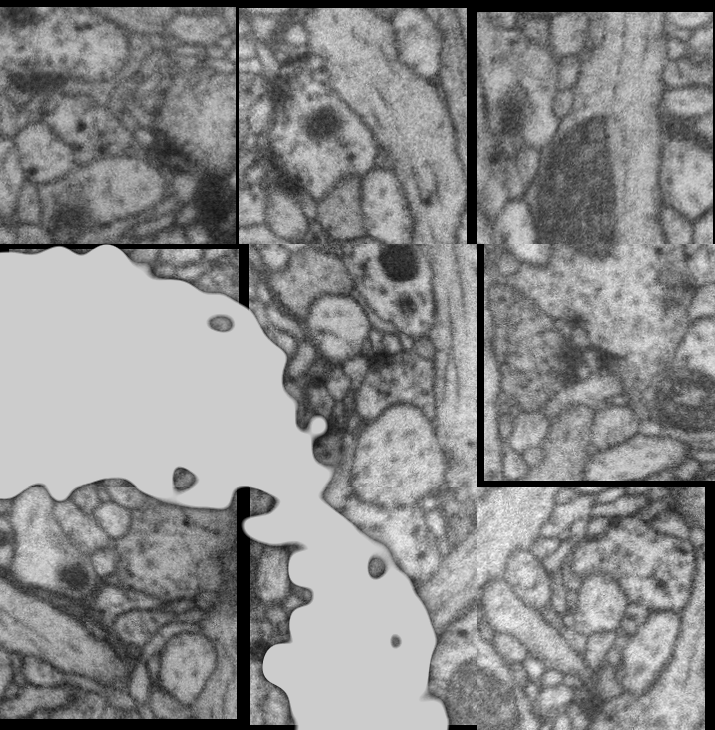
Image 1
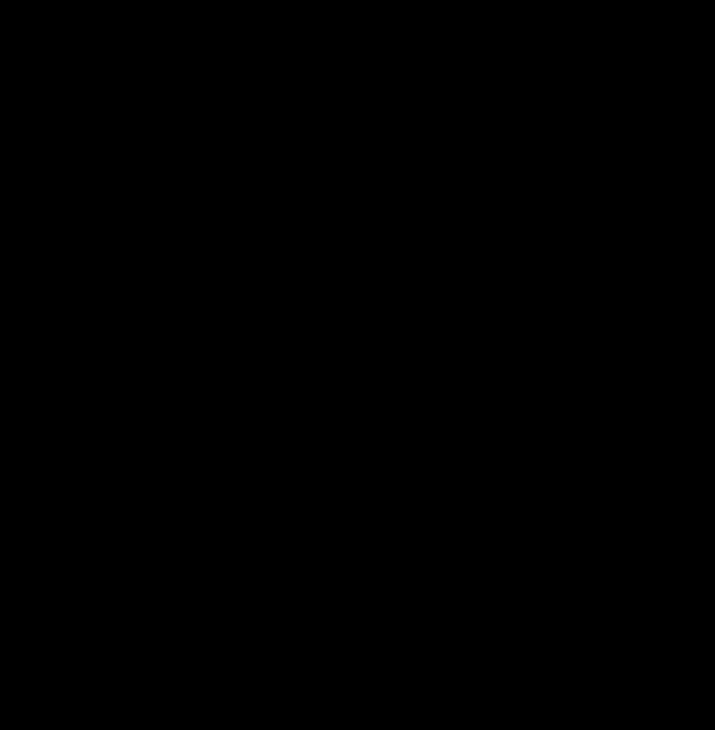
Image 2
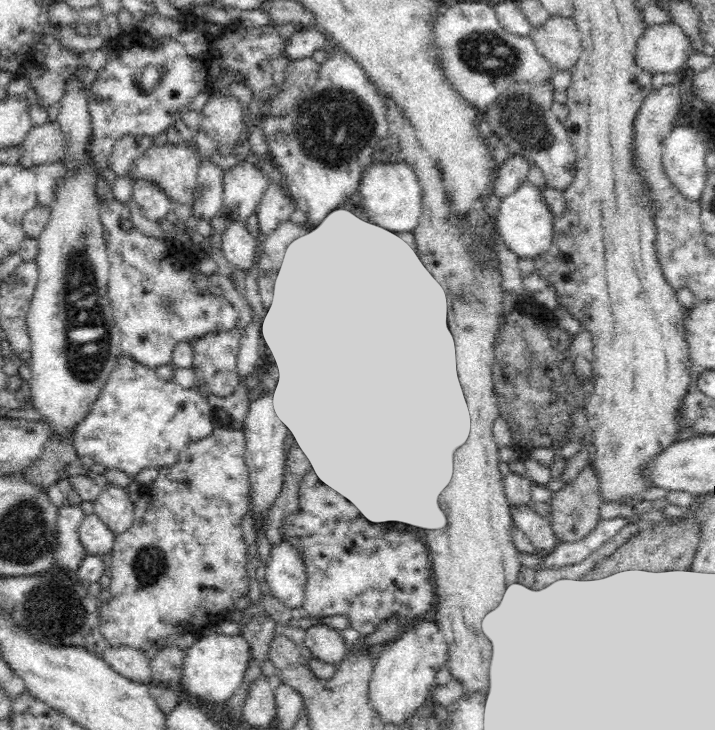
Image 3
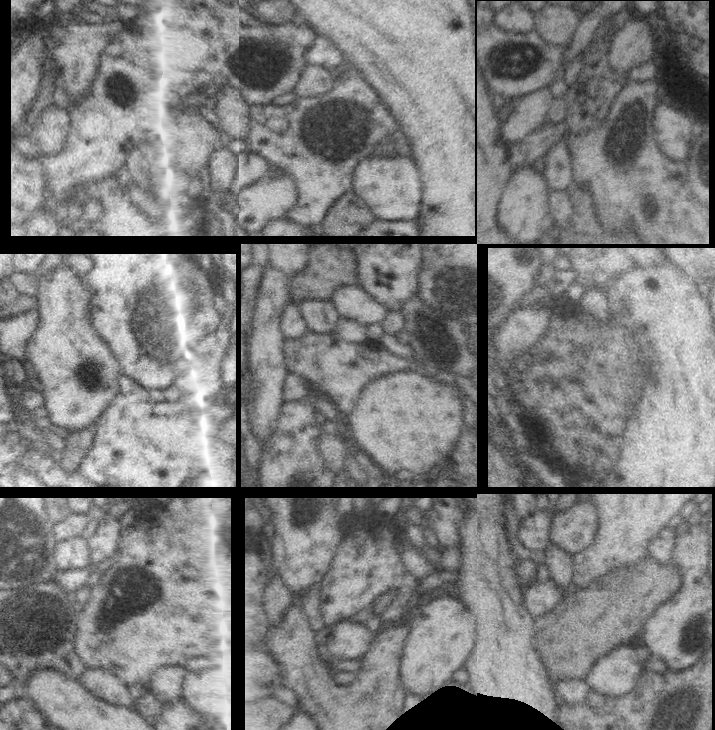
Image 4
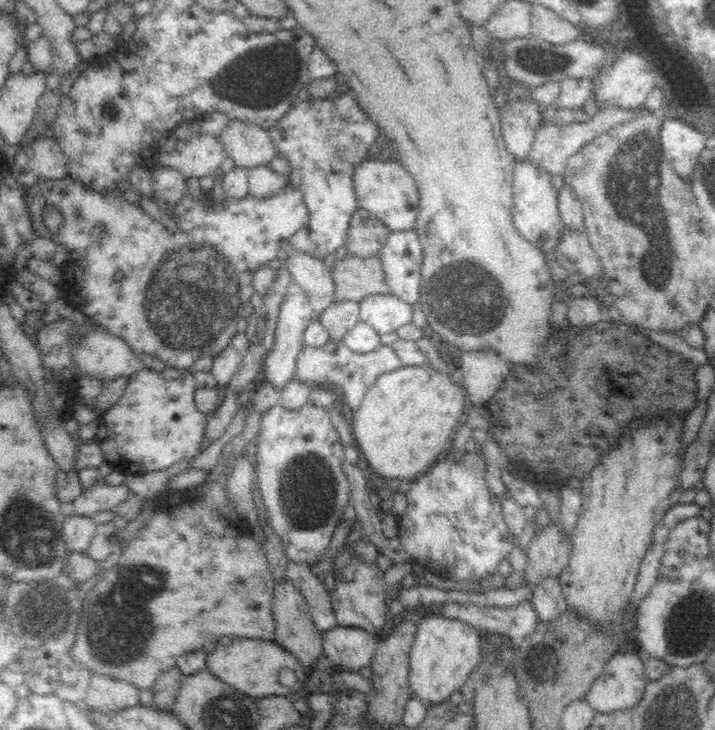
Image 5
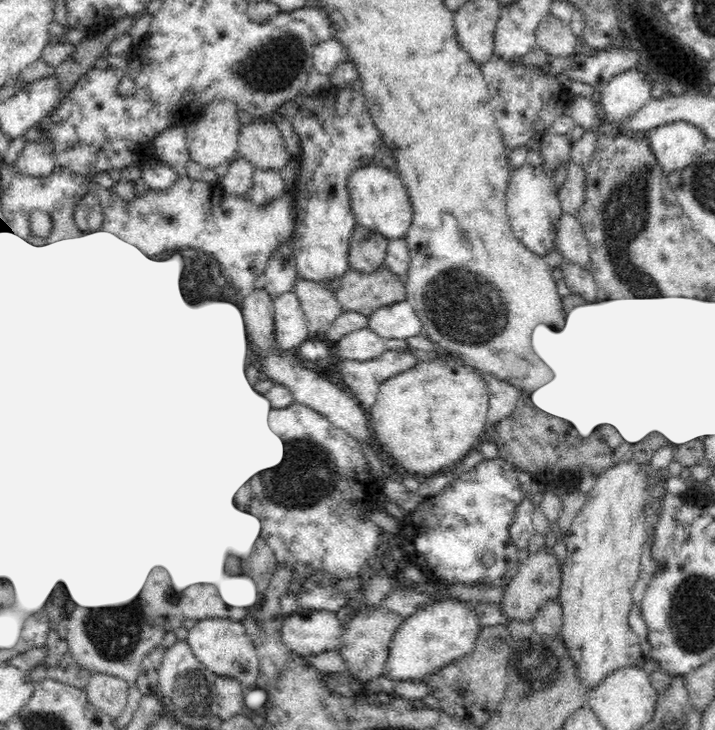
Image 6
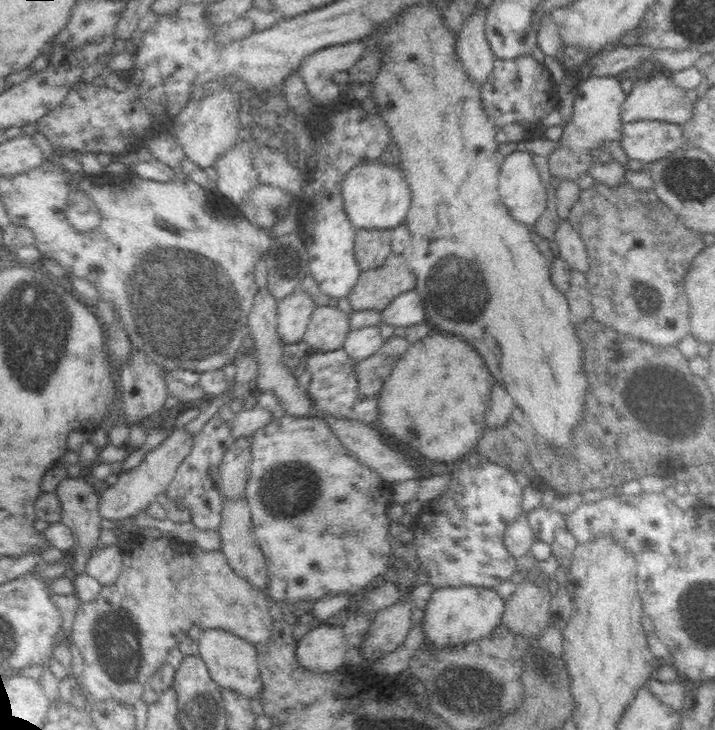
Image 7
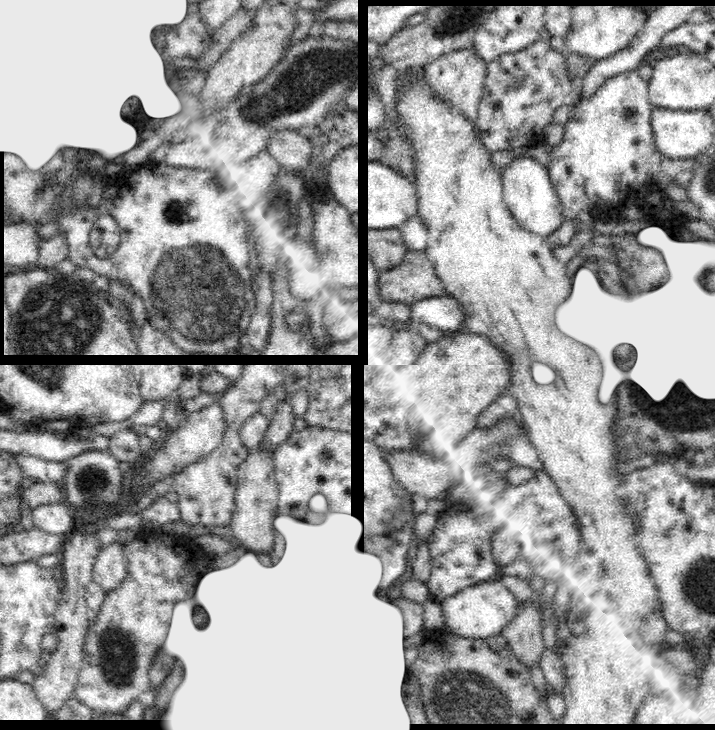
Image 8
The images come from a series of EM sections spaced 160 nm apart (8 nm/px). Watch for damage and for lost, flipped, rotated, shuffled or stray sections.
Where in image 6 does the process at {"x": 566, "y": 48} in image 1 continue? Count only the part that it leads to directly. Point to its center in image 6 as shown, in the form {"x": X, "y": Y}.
{"x": 554, "y": 36}

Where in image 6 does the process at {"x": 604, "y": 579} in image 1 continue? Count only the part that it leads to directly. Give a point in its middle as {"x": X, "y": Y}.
{"x": 625, "y": 701}

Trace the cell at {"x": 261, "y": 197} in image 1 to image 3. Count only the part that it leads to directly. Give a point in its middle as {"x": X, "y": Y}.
{"x": 239, "y": 248}

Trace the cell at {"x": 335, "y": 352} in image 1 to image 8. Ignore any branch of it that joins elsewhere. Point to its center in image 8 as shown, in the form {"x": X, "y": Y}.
{"x": 444, "y": 313}

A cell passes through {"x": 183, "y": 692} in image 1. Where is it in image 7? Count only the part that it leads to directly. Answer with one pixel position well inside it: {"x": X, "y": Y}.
{"x": 231, "y": 662}

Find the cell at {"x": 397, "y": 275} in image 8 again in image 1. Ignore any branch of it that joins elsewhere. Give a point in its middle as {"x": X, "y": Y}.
{"x": 314, "y": 272}

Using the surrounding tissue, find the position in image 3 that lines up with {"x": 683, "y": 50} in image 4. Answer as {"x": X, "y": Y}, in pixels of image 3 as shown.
{"x": 699, "y": 67}

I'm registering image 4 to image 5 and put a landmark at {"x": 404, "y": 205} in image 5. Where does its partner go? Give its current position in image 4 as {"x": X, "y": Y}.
{"x": 400, "y": 198}

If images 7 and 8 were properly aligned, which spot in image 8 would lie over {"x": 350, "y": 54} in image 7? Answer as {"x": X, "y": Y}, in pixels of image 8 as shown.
{"x": 348, "y": 37}

